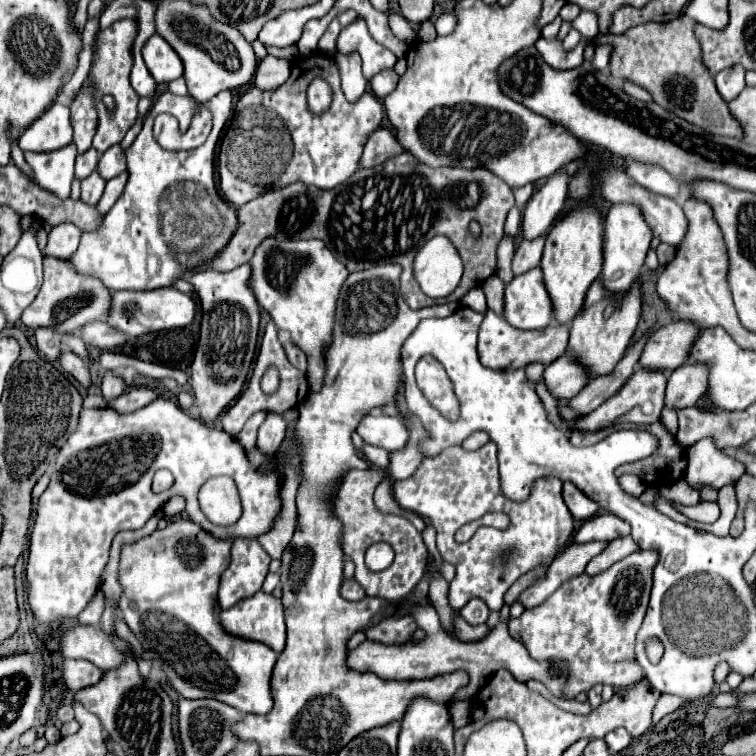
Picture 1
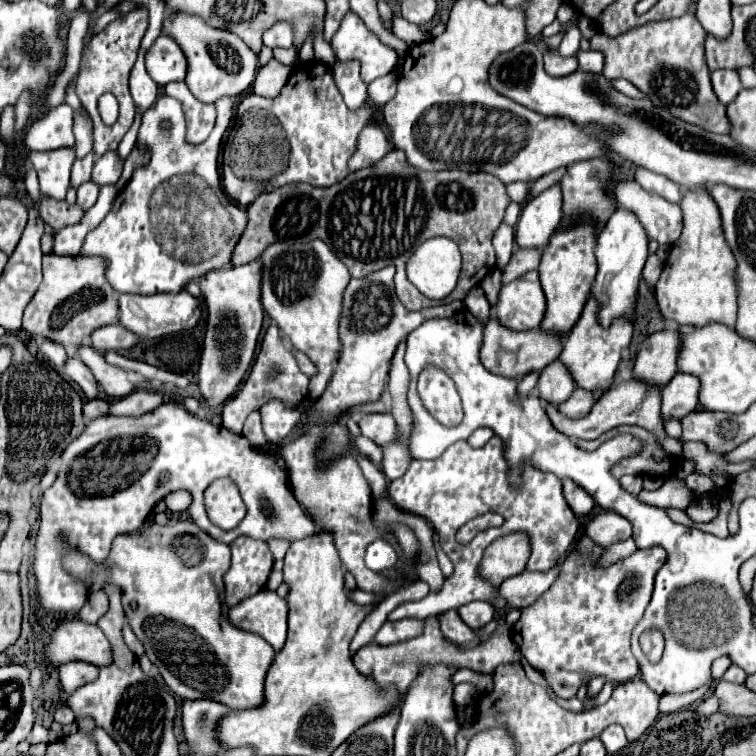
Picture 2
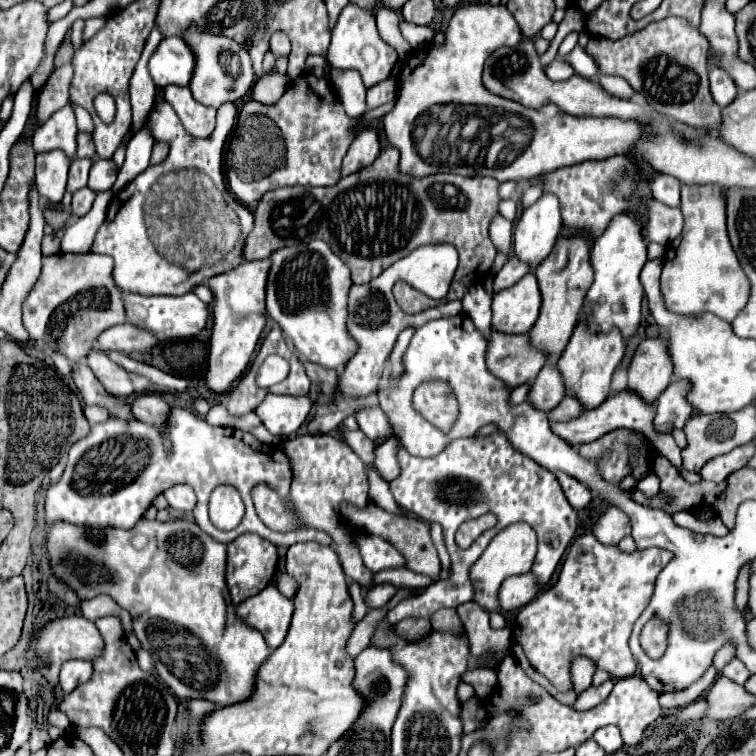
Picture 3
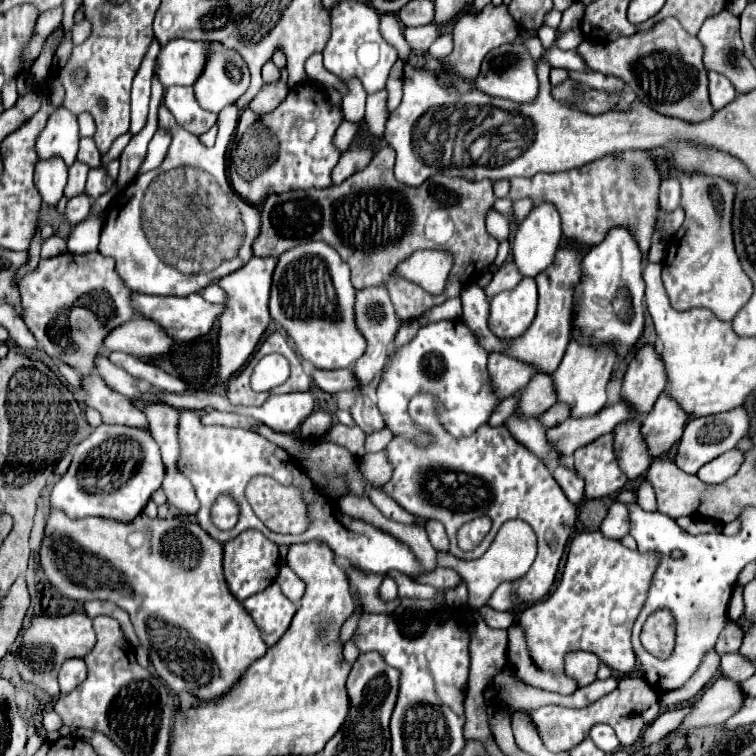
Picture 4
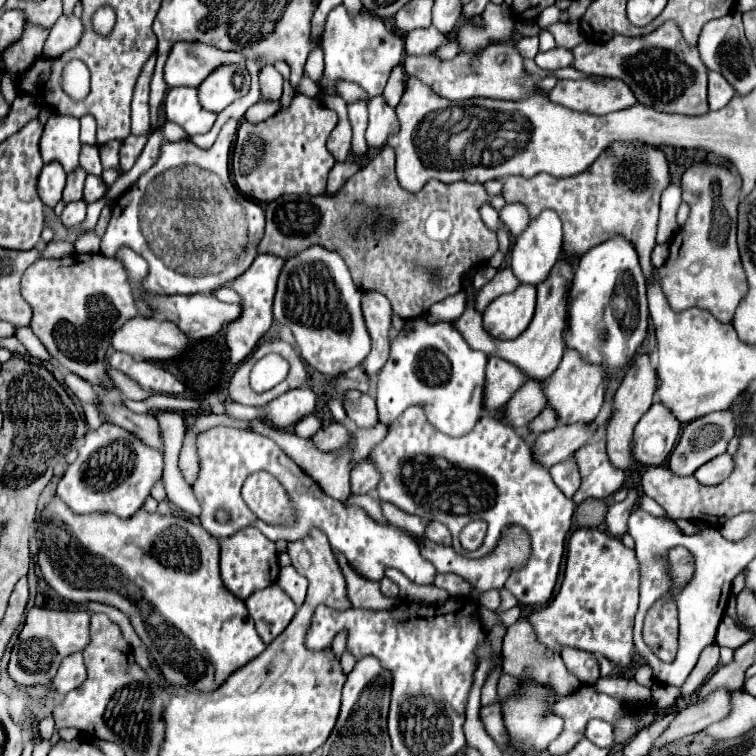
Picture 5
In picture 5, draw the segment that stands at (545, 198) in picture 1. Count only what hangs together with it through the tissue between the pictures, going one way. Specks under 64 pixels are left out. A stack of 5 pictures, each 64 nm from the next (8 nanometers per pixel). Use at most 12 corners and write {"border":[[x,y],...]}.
{"border":[[544,210],[516,238],[512,272],[538,286],[562,256],[562,224]]}

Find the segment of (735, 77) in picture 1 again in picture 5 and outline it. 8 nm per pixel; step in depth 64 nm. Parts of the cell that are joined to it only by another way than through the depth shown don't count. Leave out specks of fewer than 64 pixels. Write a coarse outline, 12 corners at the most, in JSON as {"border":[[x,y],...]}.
{"border":[[720,72],[708,76],[710,110],[724,108],[736,90]]}

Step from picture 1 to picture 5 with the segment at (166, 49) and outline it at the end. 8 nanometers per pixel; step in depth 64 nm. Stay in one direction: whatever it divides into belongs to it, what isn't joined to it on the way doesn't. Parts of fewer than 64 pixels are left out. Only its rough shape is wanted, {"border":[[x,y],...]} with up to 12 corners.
{"border":[[174,44],[168,86],[198,88],[224,64],[246,64],[208,44]]}

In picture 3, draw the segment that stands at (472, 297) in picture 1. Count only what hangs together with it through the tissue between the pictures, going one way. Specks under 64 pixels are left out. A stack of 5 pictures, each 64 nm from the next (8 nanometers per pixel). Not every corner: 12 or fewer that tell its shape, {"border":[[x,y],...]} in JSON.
{"border":[[474,284],[462,298],[464,312],[490,340],[492,296]]}

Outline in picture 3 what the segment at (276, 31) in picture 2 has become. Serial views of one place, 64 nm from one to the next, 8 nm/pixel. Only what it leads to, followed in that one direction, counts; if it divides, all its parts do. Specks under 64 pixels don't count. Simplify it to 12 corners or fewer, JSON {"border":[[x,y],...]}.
{"border":[[282,32],[270,40],[276,58],[290,54],[290,40]]}

